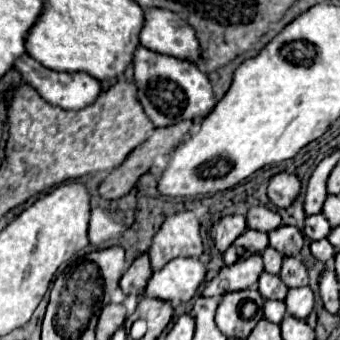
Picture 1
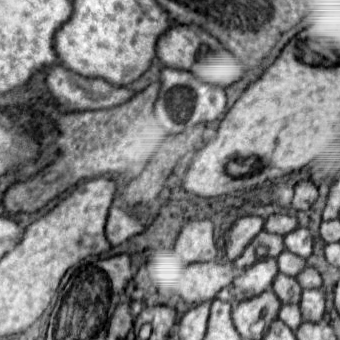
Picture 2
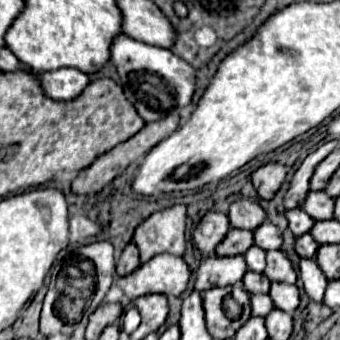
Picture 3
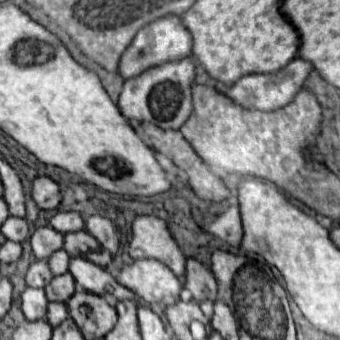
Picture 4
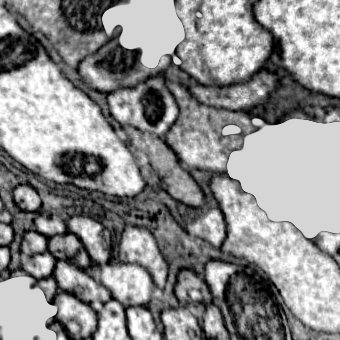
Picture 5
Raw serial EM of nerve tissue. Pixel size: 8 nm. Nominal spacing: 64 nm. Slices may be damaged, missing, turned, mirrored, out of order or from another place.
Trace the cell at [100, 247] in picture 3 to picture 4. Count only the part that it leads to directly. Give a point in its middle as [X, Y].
[222, 263]

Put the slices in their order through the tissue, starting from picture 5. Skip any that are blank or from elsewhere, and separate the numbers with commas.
5, 2, 4, 1, 3

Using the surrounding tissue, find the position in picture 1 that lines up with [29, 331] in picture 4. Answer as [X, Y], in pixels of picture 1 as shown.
[310, 331]

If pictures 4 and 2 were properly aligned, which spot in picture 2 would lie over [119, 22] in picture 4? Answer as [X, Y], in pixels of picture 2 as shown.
[220, 22]

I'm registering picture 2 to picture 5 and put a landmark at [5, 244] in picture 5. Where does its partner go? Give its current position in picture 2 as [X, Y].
[334, 244]

